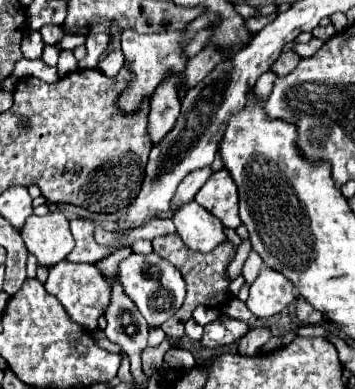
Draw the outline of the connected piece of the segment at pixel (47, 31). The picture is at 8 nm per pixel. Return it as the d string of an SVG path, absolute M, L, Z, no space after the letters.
M47 24L47 26L43 26L41 30L41 36L43 36L43 42L45 44L57 44L57 42L61 42L63 40L63 30L59 28L59 26L53 26L53 24Z

